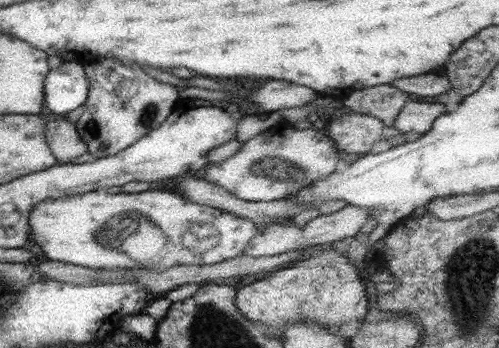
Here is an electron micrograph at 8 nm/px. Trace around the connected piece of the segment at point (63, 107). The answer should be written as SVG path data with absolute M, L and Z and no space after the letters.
M64 61L58 69L52 69L44 81L44 95L48 113L64 116L68 111L86 103L89 81L84 67L76 61Z

